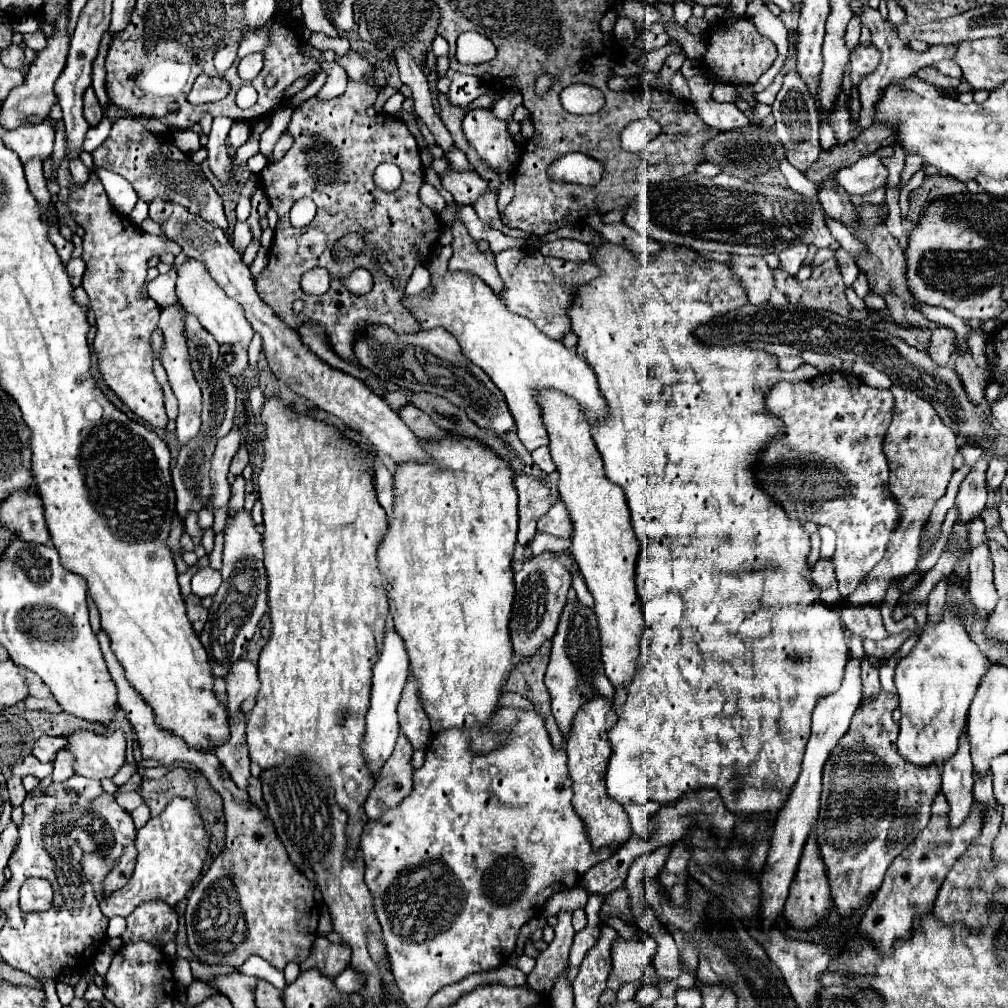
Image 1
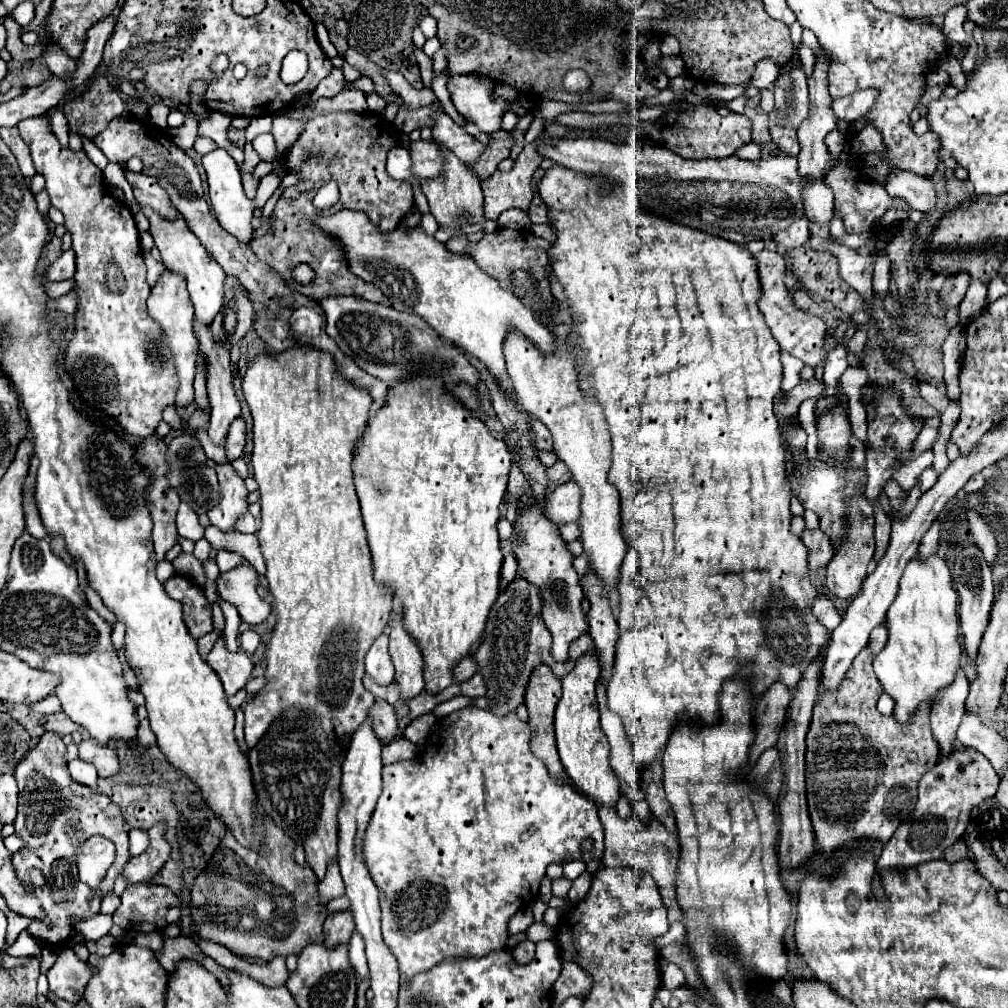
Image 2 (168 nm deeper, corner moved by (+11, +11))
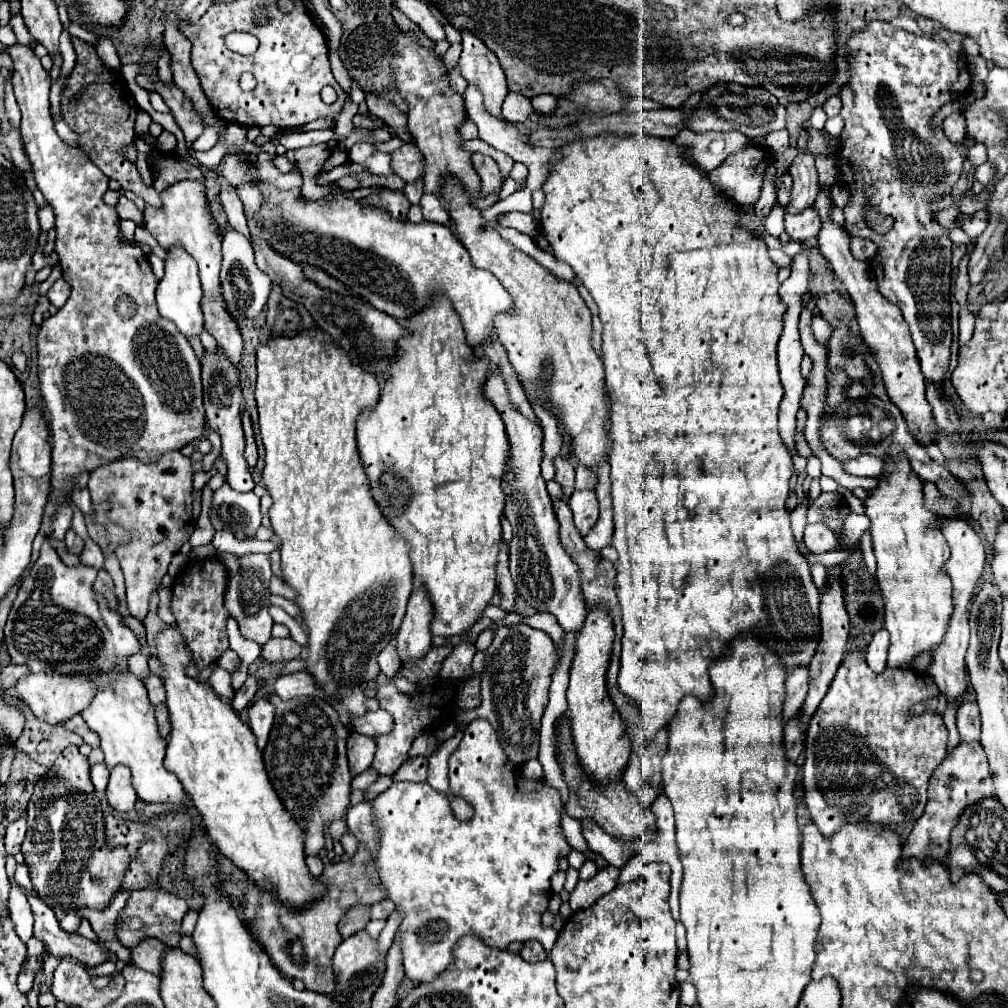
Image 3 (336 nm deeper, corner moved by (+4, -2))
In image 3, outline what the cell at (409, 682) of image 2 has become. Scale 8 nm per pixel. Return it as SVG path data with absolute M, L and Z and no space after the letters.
M415 586L411 592L407 614L397 634L397 652L401 662L417 660L431 648L431 602L423 594L423 586Z

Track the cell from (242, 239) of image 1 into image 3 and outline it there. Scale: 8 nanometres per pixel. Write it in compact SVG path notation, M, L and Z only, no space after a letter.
M229 228L223 238L223 262L221 262L221 288L223 298L227 302L227 308L231 316L241 322L243 318L257 318L267 302L267 274L263 274L255 266L255 256L251 242L239 234L237 230Z

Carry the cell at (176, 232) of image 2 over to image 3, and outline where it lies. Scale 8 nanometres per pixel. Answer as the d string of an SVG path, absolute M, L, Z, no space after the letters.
M183 180L175 186L169 186L161 192L161 208L145 206L145 228L153 234L153 238L167 250L175 242L181 242L181 246L197 260L201 284L203 290L209 294L219 294L219 270L221 270L221 238L215 234L219 230L213 212L209 208L209 198L201 182L195 180Z

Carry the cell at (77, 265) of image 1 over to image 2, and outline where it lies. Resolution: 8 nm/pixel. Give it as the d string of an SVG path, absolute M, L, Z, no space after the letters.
M72 249L64 251L62 257L46 269L46 273L50 281L64 281L64 279L74 277L74 251Z

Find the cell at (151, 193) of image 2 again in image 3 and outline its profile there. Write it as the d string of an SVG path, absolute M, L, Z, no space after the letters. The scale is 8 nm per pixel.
M71 36L73 50L77 54L77 62L73 72L65 78L63 96L61 96L61 116L67 126L79 136L79 148L95 162L95 166L109 178L115 178L123 190L131 190L141 196L151 206L161 206L159 194L153 186L145 186L141 174L137 172L135 164L127 162L119 150L123 146L131 146L135 138L135 118L137 118L137 102L131 90L125 84L125 78L119 70L107 70L95 48L85 44L83 40Z

